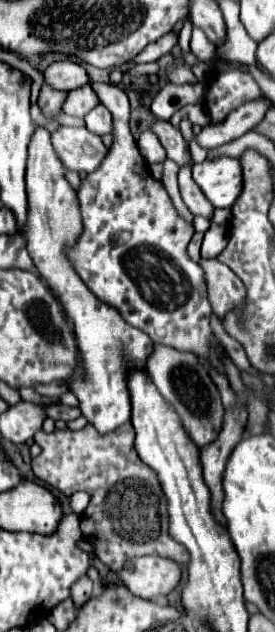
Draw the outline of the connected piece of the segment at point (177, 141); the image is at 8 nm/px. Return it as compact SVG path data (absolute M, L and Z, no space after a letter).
M154 119L152 125L150 125L150 131L156 133L156 137L160 139L162 147L166 149L166 155L168 155L174 163L182 165L182 163L188 163L188 161L190 161L190 155L188 155L188 151L186 151L186 141L184 141L182 133L180 133L180 129L174 129L174 127L170 125L170 121Z

